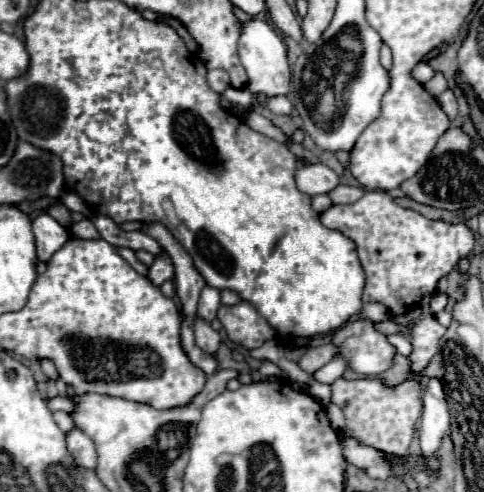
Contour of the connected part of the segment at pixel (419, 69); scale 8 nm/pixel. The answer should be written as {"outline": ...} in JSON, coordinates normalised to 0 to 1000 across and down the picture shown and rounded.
{"outline":[[[868,126],[860,138],[855,138],[855,146],[851,146],[851,154],[868,167],[868,171],[880,171],[888,159],[897,159],[897,138],[884,130],[884,126]]]}

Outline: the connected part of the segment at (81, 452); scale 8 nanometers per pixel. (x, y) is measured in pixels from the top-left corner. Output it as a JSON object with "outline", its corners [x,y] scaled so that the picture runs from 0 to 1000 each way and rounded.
{"outline":[[[161,870],[145,874],[136,882],[136,907],[140,907],[140,919],[153,927],[161,947],[186,951],[186,955],[198,951],[198,911],[194,911],[194,898],[178,882],[169,882],[169,874],[161,874]]]}

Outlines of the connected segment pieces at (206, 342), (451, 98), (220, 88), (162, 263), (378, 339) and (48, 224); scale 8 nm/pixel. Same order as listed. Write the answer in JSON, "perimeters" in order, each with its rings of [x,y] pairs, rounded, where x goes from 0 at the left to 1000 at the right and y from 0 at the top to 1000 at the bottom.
{"perimeters":[[[[405,646],[405,659],[401,659],[401,683],[405,683],[405,703],[426,711],[426,720],[442,720],[450,715],[450,703],[455,703],[455,679],[446,671],[434,667],[430,654]]],[[[934,183],[913,187],[913,191],[905,195],[905,211],[913,215],[913,224],[921,228],[921,236],[926,236],[930,244],[938,244],[938,240],[942,240],[946,215],[942,215],[942,195],[938,195],[938,187],[934,187]]],[[[430,142],[430,171],[442,187],[459,191],[475,175],[475,150],[467,142]]],[[[331,516],[318,537],[306,545],[306,569],[318,573],[318,581],[335,581],[343,569],[355,569],[360,565],[360,541],[355,541],[355,528],[347,524],[347,516]]],[[[731,654],[694,675],[690,699],[707,707],[707,724],[719,732],[731,756],[752,764],[781,764],[806,748],[814,703],[798,695],[798,683],[781,679],[764,654]]],[[[83,435],[70,443],[66,451],[66,467],[74,480],[74,512],[79,512],[79,528],[83,533],[99,533],[112,512],[120,512],[132,492],[145,484],[145,472],[124,459],[112,443],[103,443],[99,435]]]]}

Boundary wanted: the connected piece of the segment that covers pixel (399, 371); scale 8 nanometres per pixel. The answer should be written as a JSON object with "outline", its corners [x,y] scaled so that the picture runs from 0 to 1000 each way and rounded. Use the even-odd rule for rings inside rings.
{"outline":[[[822,707],[818,724],[814,724],[814,740],[810,740],[810,748],[798,756],[798,772],[826,772],[826,776],[831,776],[831,772],[839,772],[847,732],[843,732],[839,724],[831,724],[826,715],[831,715],[831,711]]]}

